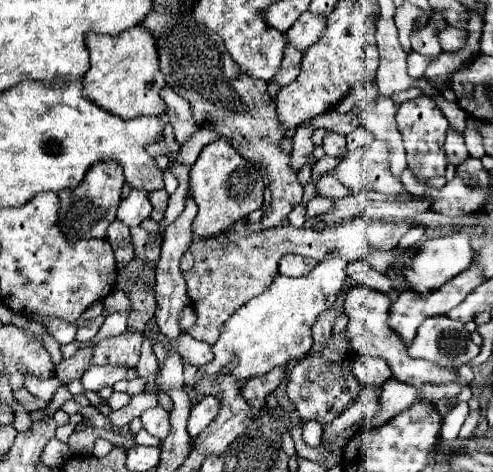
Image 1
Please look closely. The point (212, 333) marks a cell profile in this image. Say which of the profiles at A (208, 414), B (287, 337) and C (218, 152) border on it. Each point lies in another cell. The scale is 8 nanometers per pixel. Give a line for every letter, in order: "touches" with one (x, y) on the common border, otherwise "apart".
A: apart
B: touches (242, 306)
C: touches (219, 235)

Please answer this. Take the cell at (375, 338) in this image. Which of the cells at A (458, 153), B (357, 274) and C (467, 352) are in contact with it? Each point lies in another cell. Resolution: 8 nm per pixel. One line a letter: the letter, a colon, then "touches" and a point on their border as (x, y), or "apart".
A: apart
B: touches (370, 287)
C: touches (427, 360)

